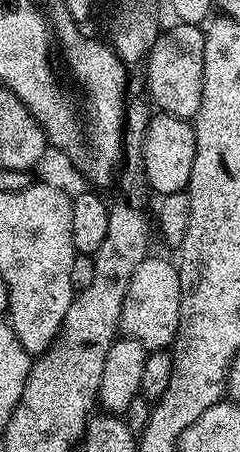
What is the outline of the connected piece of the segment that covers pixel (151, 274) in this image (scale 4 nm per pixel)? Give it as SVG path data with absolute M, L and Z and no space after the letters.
M145 257L143 264L135 268L135 276L131 276L131 284L123 300L120 325L124 337L135 339L149 352L172 347L173 339L177 337L181 307L181 289L176 265L165 258L153 257Z

